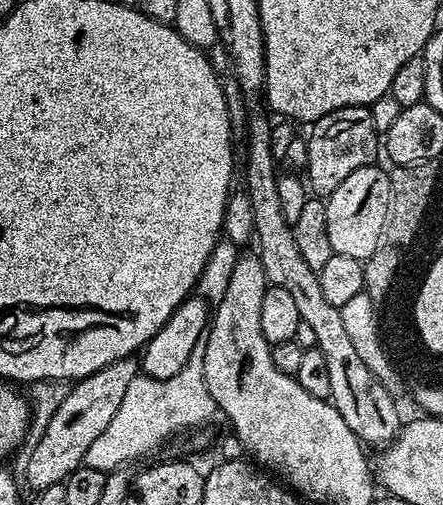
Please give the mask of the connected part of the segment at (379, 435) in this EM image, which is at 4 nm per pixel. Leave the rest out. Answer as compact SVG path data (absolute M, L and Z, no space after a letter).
M253 114L248 119L247 137L248 146L243 159L243 188L249 193L254 212L255 245L257 244L255 253L261 259L263 272L270 286L283 288L295 299L301 320L315 331L317 349L321 350L323 357L327 359L331 379L328 401L333 403L339 416L347 420L347 428L351 428L351 432L355 432L355 436L360 438L362 443L370 447L384 447L396 438L397 431L402 427L402 415L397 412L397 402L376 378L371 368L363 364L363 356L355 352L355 343L347 333L347 327L343 325L340 306L327 301L323 288L319 285L317 271L313 270L311 264L307 264L307 260L303 260L303 255L299 253L299 244L295 244L292 225L283 217L283 204L279 204L279 162L273 156L271 122L261 114Z

